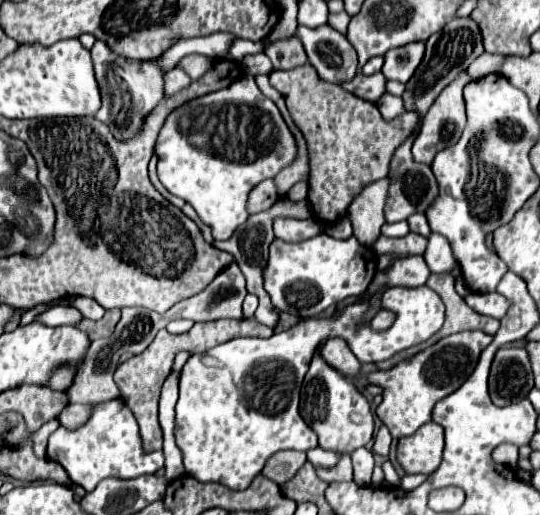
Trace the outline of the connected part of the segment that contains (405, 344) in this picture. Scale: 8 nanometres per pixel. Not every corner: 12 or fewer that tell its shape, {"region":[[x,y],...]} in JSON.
{"region":[[428,286],[190,356],[174,438],[186,474],[246,490],[318,446],[298,396],[320,342],[382,362],[446,318]]}

